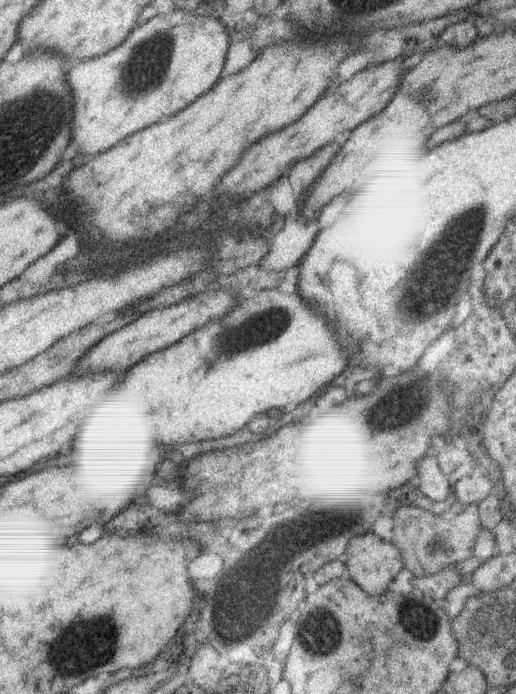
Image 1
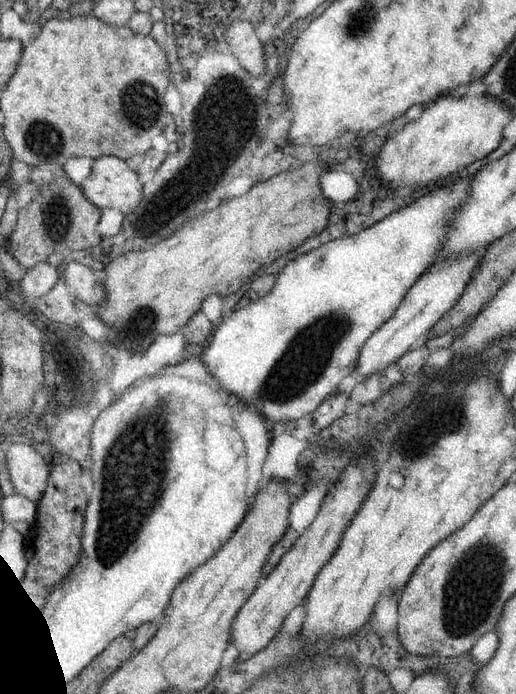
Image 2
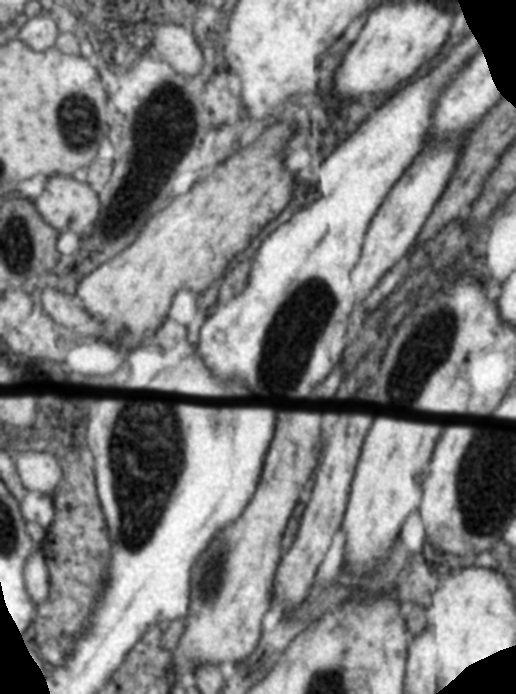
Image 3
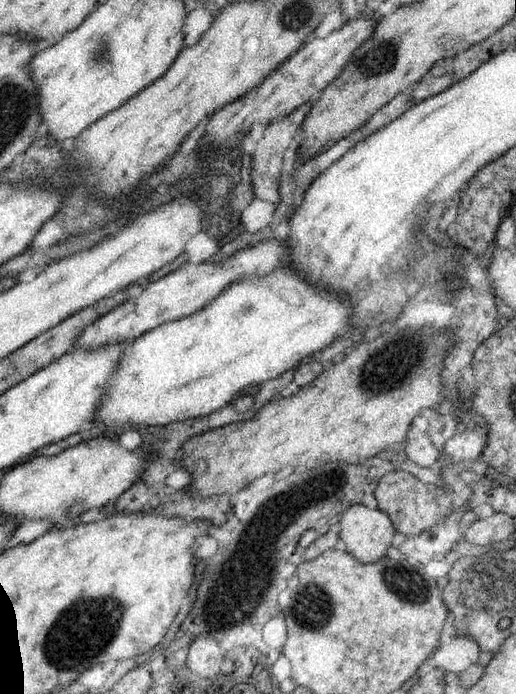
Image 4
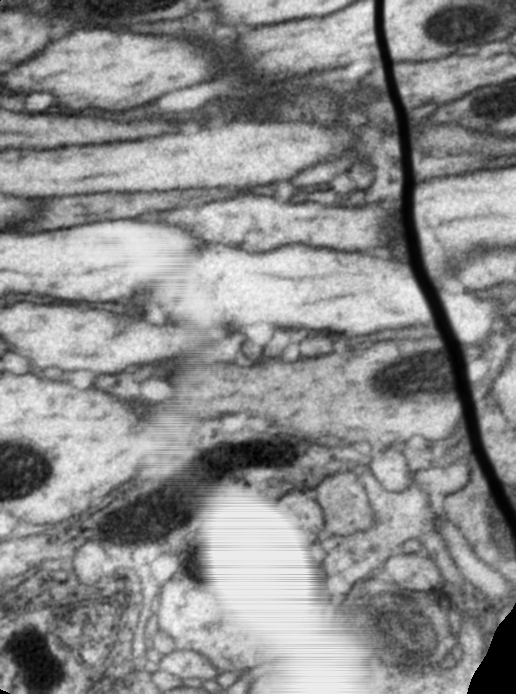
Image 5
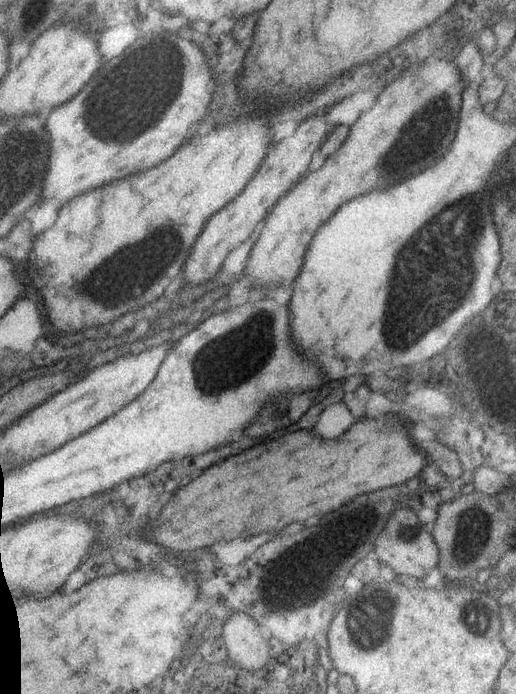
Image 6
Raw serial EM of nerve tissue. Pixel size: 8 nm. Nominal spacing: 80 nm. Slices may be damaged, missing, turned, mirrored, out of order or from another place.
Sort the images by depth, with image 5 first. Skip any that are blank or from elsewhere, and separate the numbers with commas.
5, 4, 1, 2, 3, 6

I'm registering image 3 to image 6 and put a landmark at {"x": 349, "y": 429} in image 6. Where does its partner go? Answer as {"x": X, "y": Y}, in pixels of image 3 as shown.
{"x": 169, "y": 301}

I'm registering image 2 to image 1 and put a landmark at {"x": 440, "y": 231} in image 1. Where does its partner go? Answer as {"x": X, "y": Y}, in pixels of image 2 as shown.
{"x": 137, "y": 521}

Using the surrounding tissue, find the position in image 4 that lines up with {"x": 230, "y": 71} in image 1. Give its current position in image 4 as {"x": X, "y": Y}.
{"x": 181, "y": 54}

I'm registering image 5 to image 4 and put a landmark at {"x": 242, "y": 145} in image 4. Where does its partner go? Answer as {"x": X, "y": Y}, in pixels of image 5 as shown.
{"x": 365, "y": 113}

